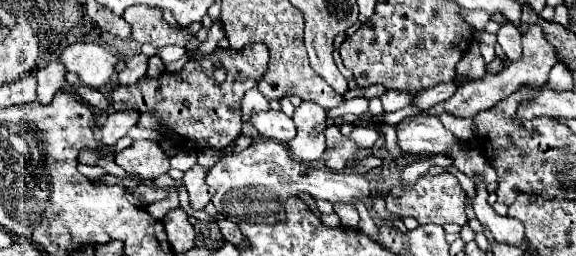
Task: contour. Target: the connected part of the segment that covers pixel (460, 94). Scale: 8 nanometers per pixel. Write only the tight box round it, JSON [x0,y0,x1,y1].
[424,25,556,119]

